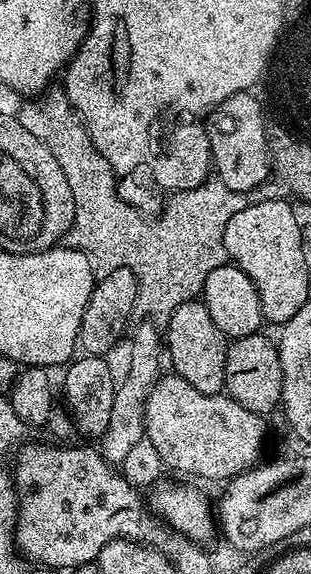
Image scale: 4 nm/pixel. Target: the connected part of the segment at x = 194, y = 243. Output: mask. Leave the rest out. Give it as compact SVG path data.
M49 86L35 98L24 102L20 112L18 111L18 119L22 126L26 126L26 130L30 130L30 134L34 134L34 138L38 138L38 142L42 142L42 146L46 146L46 150L50 150L50 154L54 154L58 166L62 166L62 174L66 174L66 182L70 182L70 194L74 194L74 222L64 235L63 243L69 248L77 248L79 252L86 253L101 273L129 268L140 287L139 307L145 308L152 316L167 318L174 310L178 310L178 306L182 306L182 302L197 299L203 293L206 274L229 263L224 241L226 222L230 222L230 218L234 218L238 210L246 210L250 201L262 200L266 196L263 188L252 192L249 198L245 195L233 195L233 192L221 188L213 178L209 178L197 188L169 195L164 213L157 220L147 220L140 216L141 209L129 204L118 188L116 192L116 173L110 162L106 162L106 158L102 158L102 154L94 146L88 128L72 109L63 87Z

